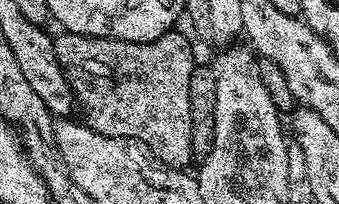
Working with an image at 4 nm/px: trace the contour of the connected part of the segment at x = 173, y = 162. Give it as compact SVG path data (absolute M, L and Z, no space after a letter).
M172 29L168 33L164 33L147 43L129 43L128 41L120 41L119 39L98 39L94 35L62 33L62 36L57 36L54 39L54 56L58 58L60 69L68 81L71 96L76 100L77 106L79 103L86 110L86 116L84 116L86 126L91 127L96 133L107 135L108 137L140 141L144 145L148 145L150 152L164 165L179 169L189 168L188 165L192 163L194 154L192 153L192 105L188 101L188 81L192 78L192 69L196 64L192 57L192 49L188 45L188 41L178 30Z

